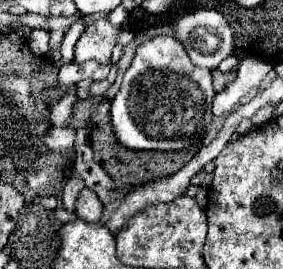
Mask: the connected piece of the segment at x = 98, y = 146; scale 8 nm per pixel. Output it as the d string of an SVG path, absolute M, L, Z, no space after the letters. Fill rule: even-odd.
M99 101L91 113L91 147L95 153L95 161L109 173L109 177L119 185L137 185L137 183L147 183L159 177L173 175L179 171L195 153L197 147L185 149L185 151L171 151L171 153L161 153L161 151L133 151L127 147L121 147L117 137L113 135L111 127L111 117L109 117L111 103L109 101Z

